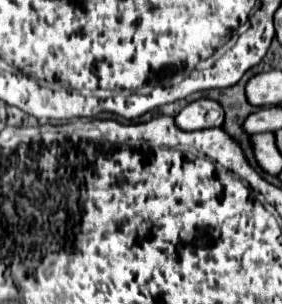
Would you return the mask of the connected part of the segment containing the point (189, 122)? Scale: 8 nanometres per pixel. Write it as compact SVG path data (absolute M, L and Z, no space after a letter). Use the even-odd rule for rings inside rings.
M201 98L191 104L187 104L177 116L175 124L181 130L203 130L203 128L215 128L223 124L223 108L217 100Z

